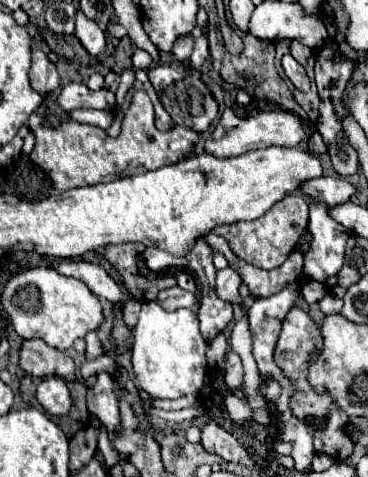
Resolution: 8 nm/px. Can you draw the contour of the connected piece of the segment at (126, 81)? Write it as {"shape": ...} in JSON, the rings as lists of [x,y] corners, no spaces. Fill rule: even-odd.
{"shape":[[[132,69],[124,70],[120,76],[120,84],[115,92],[116,96],[116,107],[122,106],[124,102],[124,97],[128,90],[132,88],[135,82],[135,72]]]}

